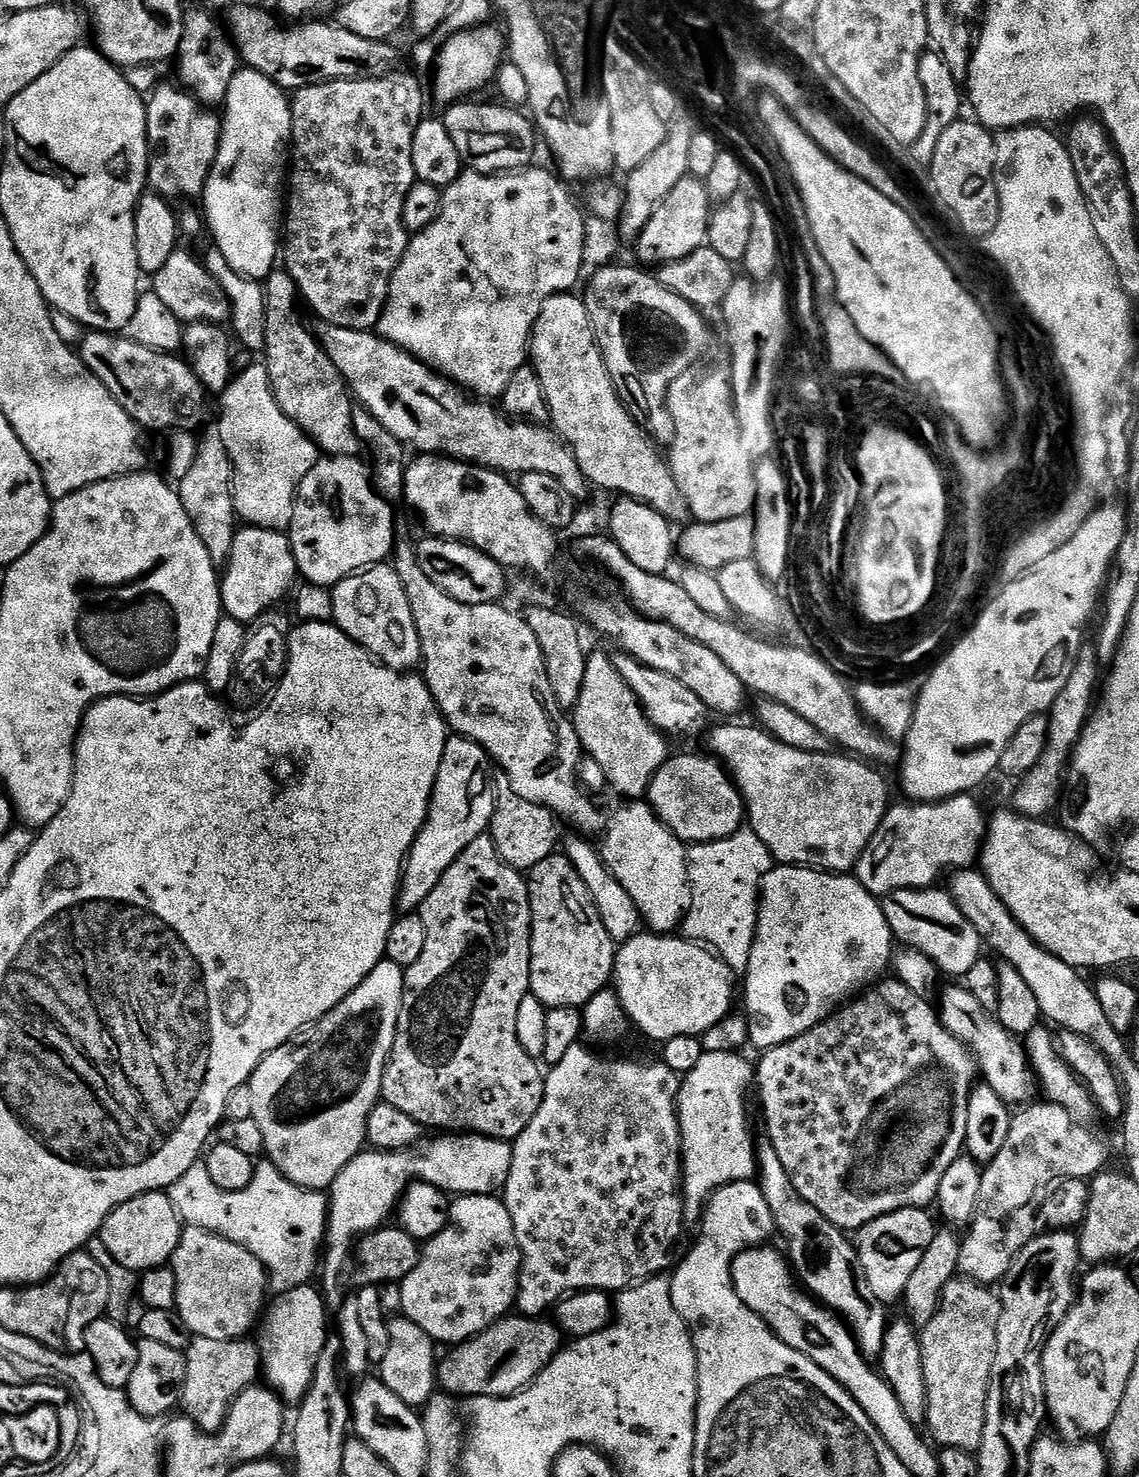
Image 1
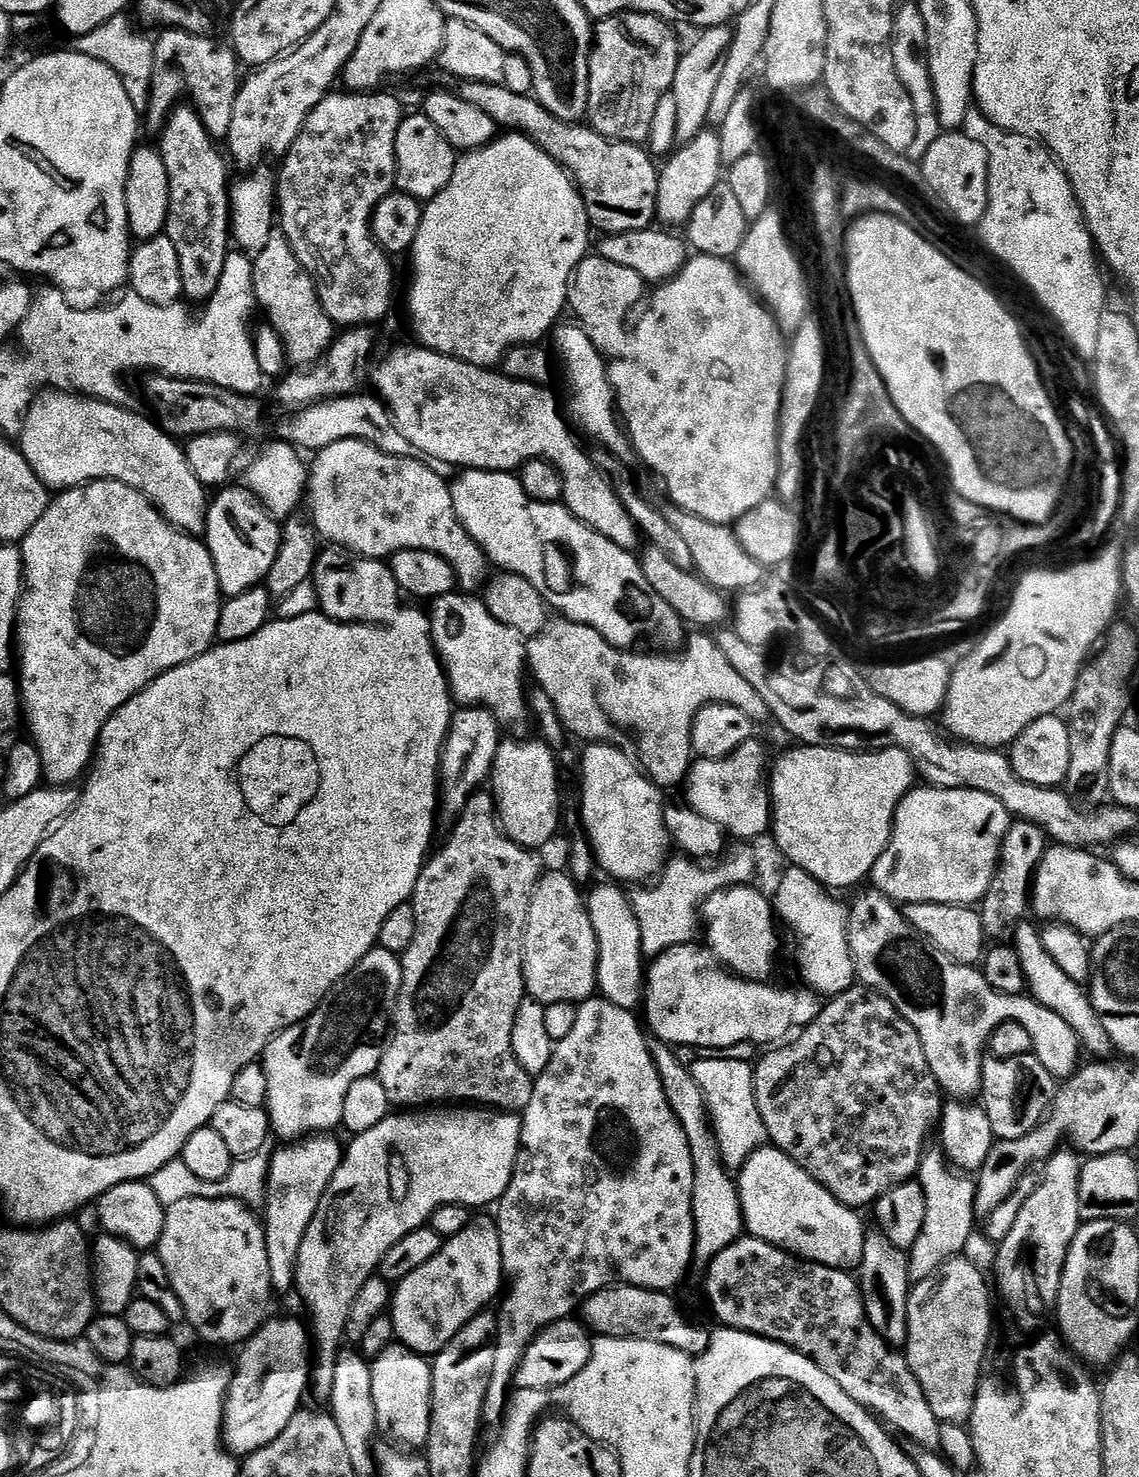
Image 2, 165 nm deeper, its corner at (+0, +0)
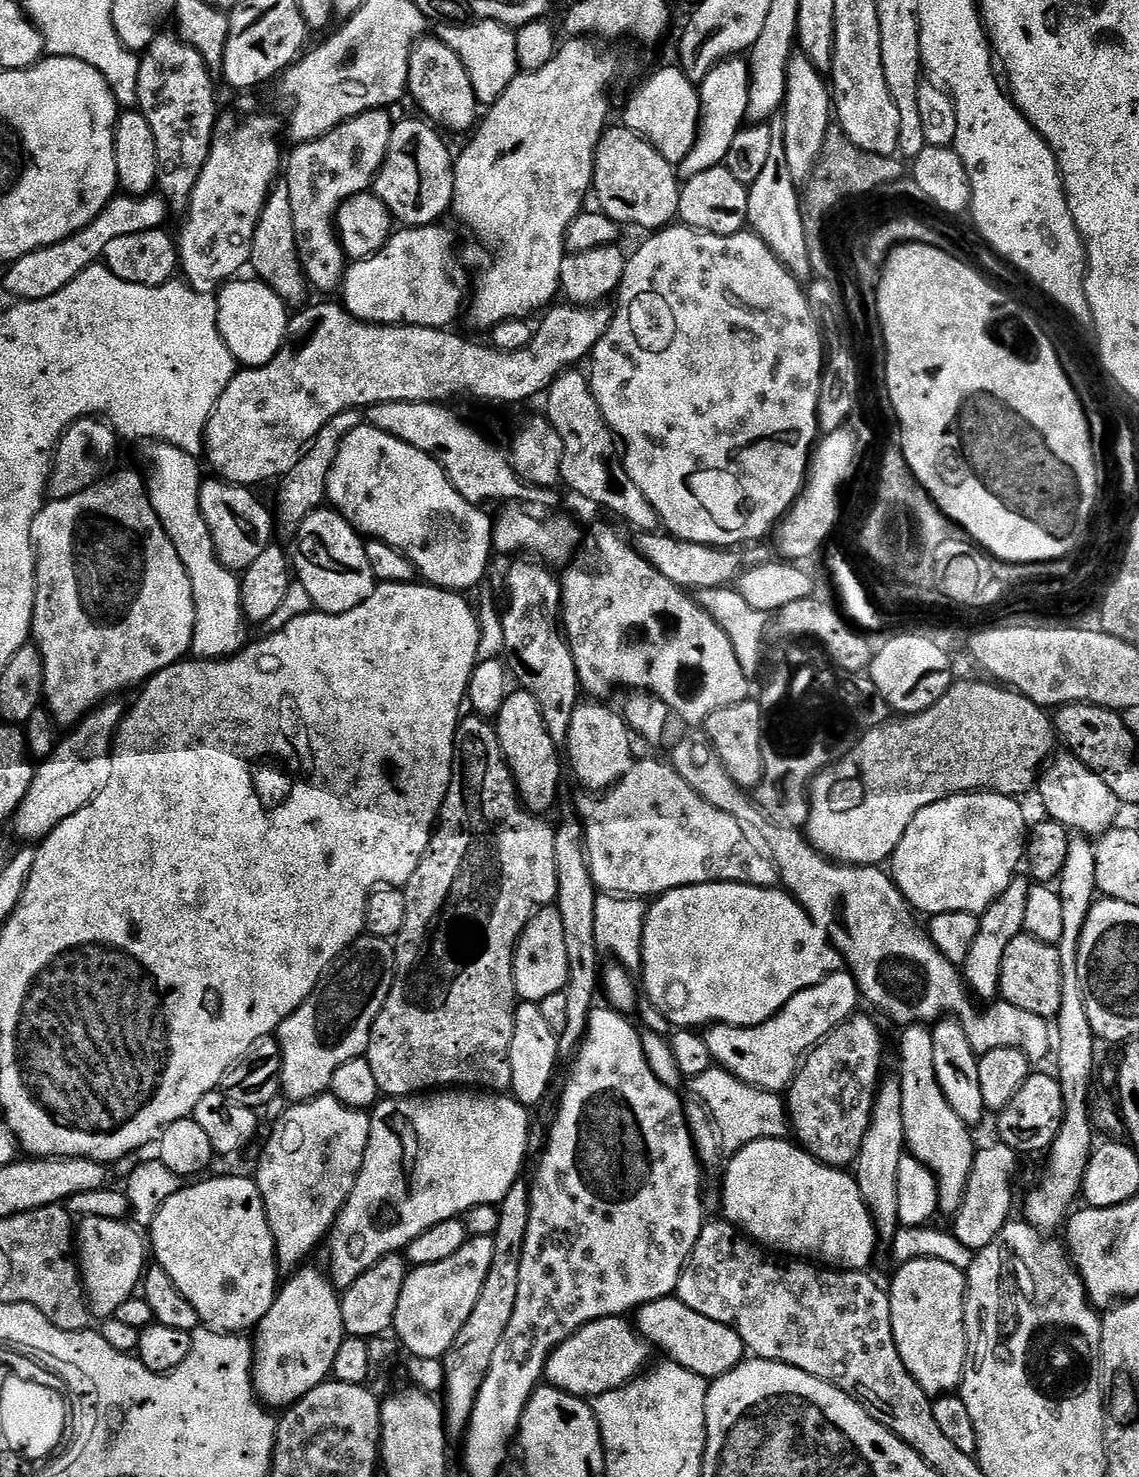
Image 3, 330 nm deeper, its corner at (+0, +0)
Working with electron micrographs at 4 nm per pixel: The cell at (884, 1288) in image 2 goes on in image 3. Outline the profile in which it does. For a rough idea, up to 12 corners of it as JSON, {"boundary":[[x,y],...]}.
{"boundary":[[885,1079],[854,1165],[876,1235],[891,1242],[906,1154],[899,1079]]}

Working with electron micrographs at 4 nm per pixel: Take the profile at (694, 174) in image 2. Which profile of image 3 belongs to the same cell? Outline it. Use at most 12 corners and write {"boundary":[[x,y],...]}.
{"boundary":[[747,59],[716,64],[698,86],[696,141],[685,181],[723,165],[745,127]]}

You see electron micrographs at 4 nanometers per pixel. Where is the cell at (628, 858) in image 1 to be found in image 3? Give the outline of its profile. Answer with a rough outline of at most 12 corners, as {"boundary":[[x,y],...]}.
{"boundary":[[577,703],[566,760],[589,793],[634,763],[619,711]]}

